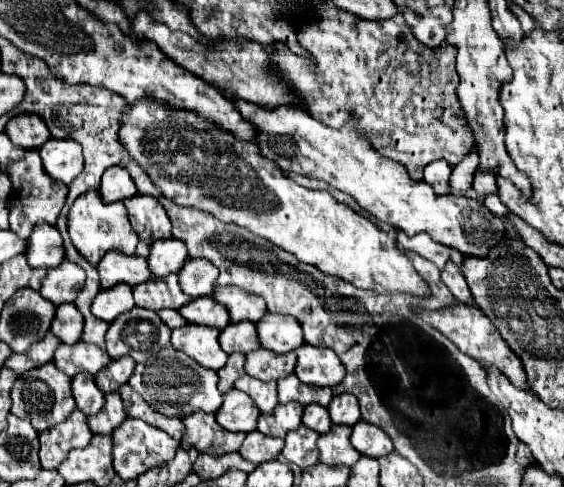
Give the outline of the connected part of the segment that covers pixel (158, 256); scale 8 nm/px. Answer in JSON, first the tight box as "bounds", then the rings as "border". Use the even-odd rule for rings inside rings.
{"bounds":[147,238,189,278],"border":[[[169,238],[169,240],[157,240],[155,244],[151,244],[147,262],[149,262],[153,276],[163,278],[171,272],[179,272],[179,268],[185,264],[187,256],[189,254],[187,254],[185,244],[181,240]]]}

